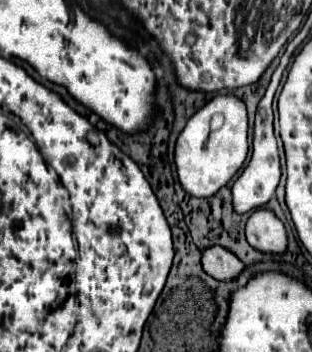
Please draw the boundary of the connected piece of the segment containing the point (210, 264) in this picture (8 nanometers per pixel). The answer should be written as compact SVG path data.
M211 246L203 250L203 270L217 280L235 280L239 278L243 268L245 264L221 246Z

